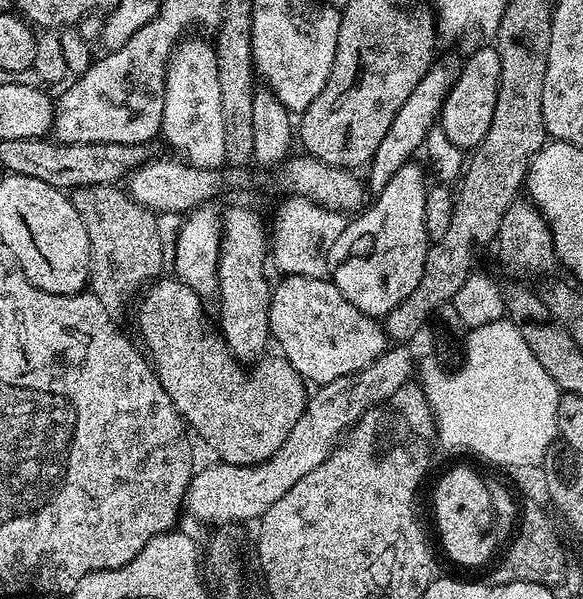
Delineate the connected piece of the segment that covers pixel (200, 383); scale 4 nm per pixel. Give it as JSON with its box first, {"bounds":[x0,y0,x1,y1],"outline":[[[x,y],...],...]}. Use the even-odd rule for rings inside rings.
{"bounds":[136,278,310,466],"outline":[[[165,278],[157,279],[155,283],[143,293],[143,296],[145,295],[144,301],[140,304],[140,313],[137,314],[136,320],[140,323],[140,336],[144,339],[145,345],[143,344],[143,347],[146,349],[146,355],[152,365],[152,369],[154,369],[157,376],[159,376],[162,386],[166,390],[166,394],[170,394],[170,402],[174,402],[174,406],[178,410],[180,417],[184,419],[185,425],[190,426],[191,431],[195,433],[195,435],[197,432],[202,439],[208,440],[209,446],[220,455],[217,457],[219,457],[223,463],[237,464],[238,466],[252,466],[253,464],[260,464],[263,460],[269,460],[282,446],[282,442],[286,442],[290,430],[294,430],[294,422],[298,422],[298,418],[302,418],[304,407],[307,406],[308,397],[310,395],[309,385],[306,383],[304,377],[298,374],[298,370],[294,370],[294,366],[290,366],[290,362],[279,354],[265,355],[246,370],[245,365],[241,364],[240,361],[233,356],[231,349],[224,343],[224,337],[220,335],[219,331],[214,330],[213,325],[211,328],[211,326],[204,321],[204,308],[200,305],[203,304],[202,297],[194,290],[190,290],[190,286],[186,286],[178,278],[171,278],[172,280],[164,279]]]}

